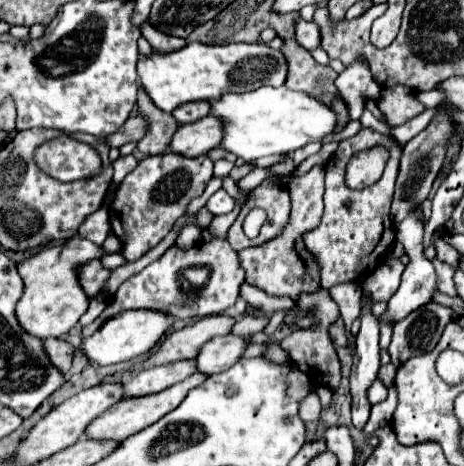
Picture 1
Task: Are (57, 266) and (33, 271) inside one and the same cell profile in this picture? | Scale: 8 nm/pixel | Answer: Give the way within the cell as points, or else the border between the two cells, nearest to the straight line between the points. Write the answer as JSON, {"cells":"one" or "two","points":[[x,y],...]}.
{"cells":"one","points":[[41,276]]}

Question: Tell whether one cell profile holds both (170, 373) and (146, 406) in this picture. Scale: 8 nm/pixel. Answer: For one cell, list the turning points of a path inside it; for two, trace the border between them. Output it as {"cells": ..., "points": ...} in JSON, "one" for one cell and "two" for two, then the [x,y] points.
{"cells":"two","points":[[124,398],[161,393],[162,390],[169,389],[170,386],[185,380],[198,371]]}

